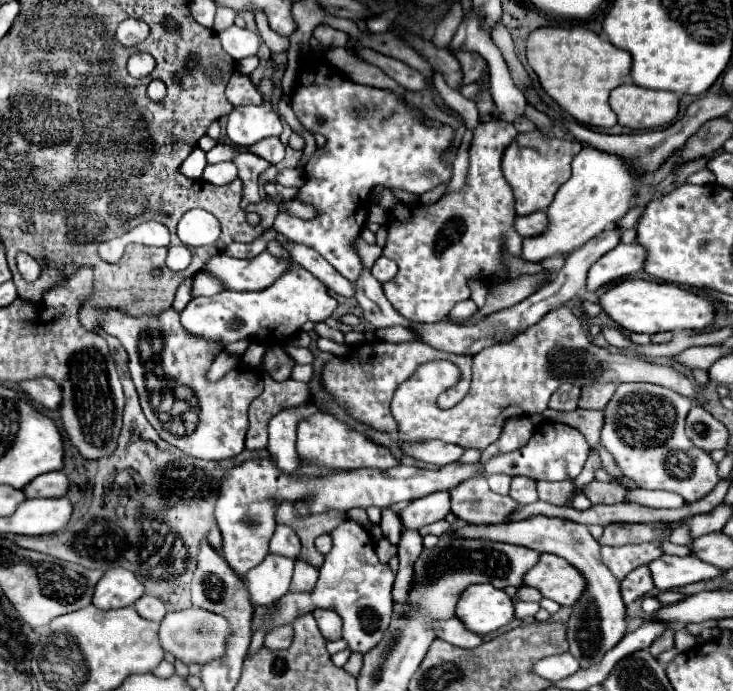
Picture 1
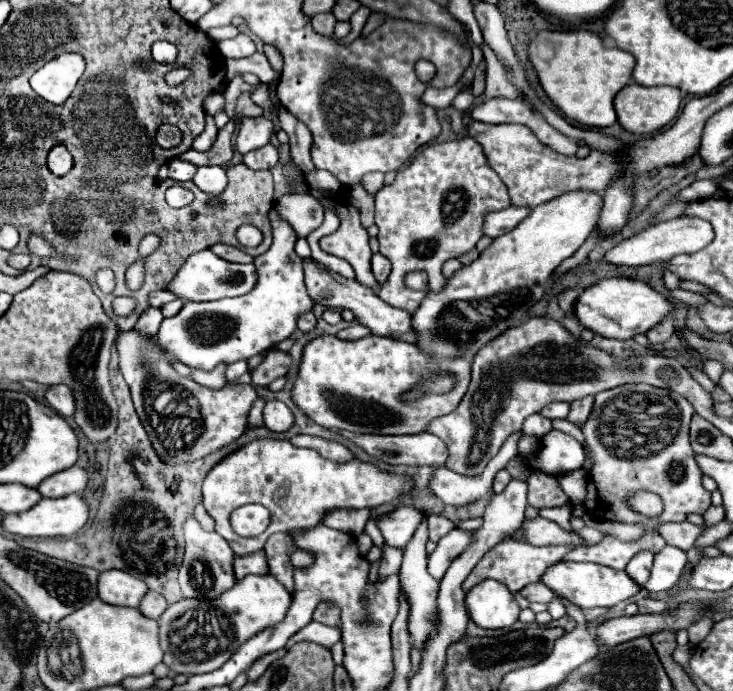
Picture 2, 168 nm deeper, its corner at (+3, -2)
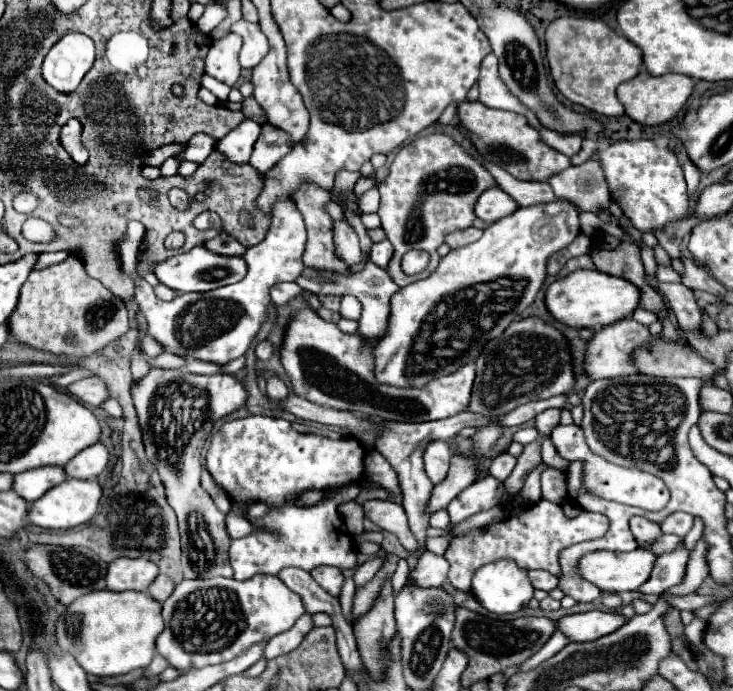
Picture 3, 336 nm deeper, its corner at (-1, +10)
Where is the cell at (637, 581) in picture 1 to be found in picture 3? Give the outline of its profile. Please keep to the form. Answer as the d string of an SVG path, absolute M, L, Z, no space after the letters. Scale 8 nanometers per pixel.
M640 516L630 520L630 530L632 530L638 546L644 550L652 550L652 544L662 536L662 530L658 524L652 524L650 520L644 520Z

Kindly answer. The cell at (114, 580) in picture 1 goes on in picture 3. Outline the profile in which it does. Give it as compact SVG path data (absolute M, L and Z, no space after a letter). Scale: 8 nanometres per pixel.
M120 558L108 564L106 584L112 592L124 592L124 590L136 590L146 592L150 582L158 576L156 564L144 558Z

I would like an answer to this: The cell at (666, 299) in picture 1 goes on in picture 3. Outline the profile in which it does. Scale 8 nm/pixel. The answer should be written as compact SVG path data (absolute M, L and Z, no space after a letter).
M576 270L548 286L546 306L556 320L574 328L608 326L632 316L640 308L640 288L620 276L600 270Z

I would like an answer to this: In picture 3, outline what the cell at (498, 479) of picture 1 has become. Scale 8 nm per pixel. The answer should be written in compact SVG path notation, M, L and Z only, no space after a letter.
M504 452L504 454L500 454L500 456L492 462L490 474L492 474L494 478L498 478L498 480L506 480L506 478L510 476L510 472L514 470L514 466L516 466L516 458L510 456L508 452Z

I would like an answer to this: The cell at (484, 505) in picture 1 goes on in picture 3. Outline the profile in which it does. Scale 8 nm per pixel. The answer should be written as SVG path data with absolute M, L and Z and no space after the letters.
M436 440L428 444L426 454L424 454L424 466L428 472L428 478L434 484L440 484L448 476L448 444L444 440Z

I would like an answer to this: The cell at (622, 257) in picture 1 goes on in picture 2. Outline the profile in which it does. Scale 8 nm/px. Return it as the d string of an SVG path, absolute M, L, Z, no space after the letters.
M680 216L668 222L660 222L656 226L646 228L644 232L620 242L612 250L606 252L604 260L610 264L620 264L620 266L644 266L644 264L654 264L662 260L670 260L676 254L692 254L702 250L702 244L708 244L714 238L712 226L706 220L692 218L692 216Z

